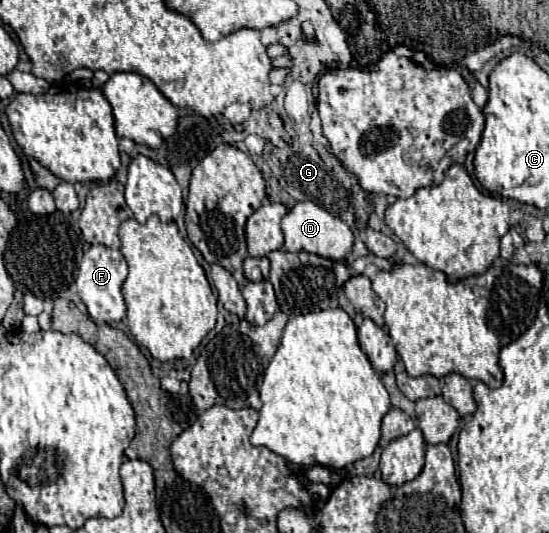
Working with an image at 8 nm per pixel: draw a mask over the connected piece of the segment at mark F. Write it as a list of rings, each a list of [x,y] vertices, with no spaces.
[[[92,245],[84,253],[84,259],[78,267],[76,285],[78,285],[80,299],[84,301],[90,317],[96,323],[100,323],[100,321],[116,323],[116,321],[122,321],[126,317],[126,303],[122,297],[122,283],[126,281],[126,275],[128,275],[128,267],[126,267],[126,259],[120,253],[120,249],[110,249],[104,245]]]

